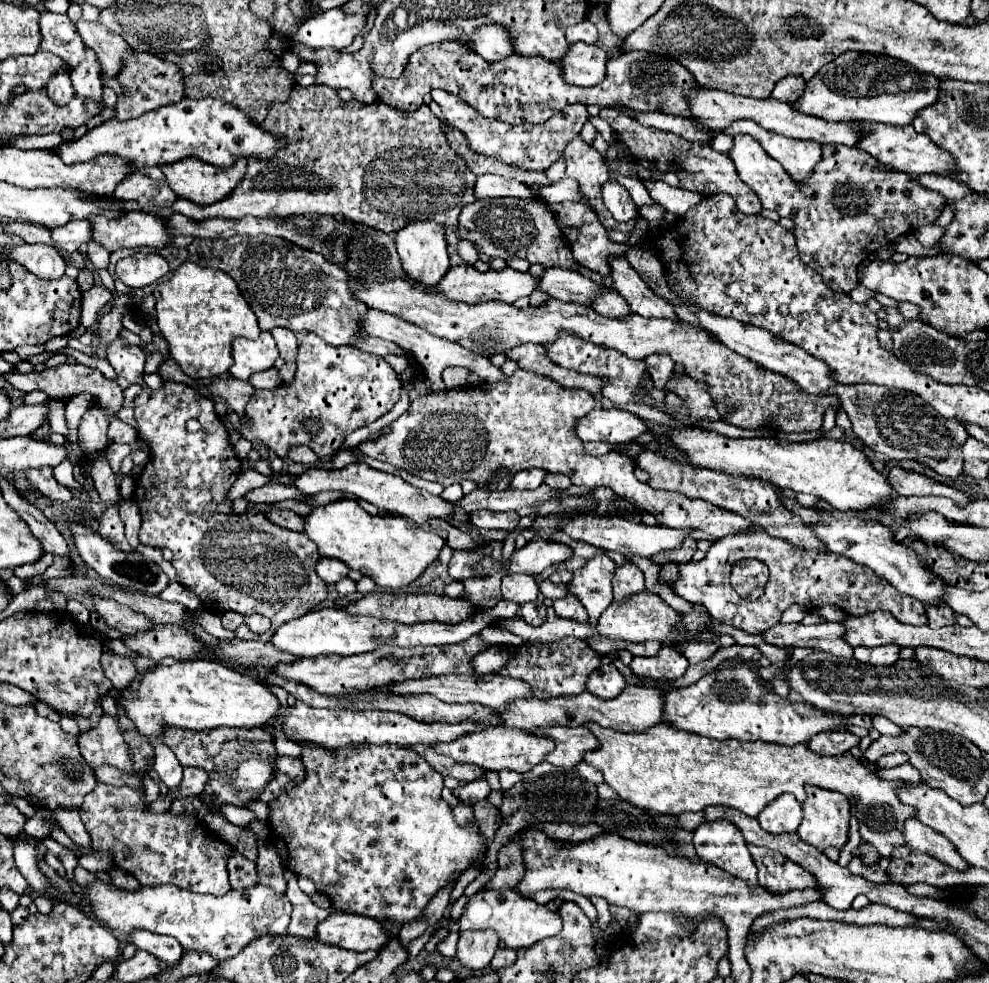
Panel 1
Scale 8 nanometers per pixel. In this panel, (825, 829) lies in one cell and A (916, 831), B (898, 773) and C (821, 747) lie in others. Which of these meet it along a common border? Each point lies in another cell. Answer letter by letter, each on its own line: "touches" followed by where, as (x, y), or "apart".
A: apart
B: apart
C: apart

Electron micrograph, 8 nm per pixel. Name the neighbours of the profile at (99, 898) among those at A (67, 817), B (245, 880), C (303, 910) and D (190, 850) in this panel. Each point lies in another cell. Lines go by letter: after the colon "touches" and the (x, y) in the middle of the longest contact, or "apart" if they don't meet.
A: apart
B: touches (243, 887)
C: touches (291, 912)
D: touches (185, 889)

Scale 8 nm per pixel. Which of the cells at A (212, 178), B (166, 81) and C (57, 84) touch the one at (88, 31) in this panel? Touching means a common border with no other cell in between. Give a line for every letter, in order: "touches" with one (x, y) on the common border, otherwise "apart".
A: apart
B: touches (123, 64)
C: apart

